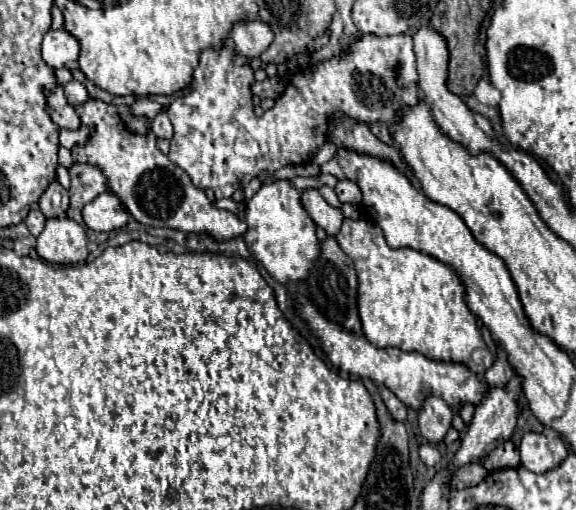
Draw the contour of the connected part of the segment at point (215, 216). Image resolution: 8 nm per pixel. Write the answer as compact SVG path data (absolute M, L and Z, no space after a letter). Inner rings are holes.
M88 100L78 106L78 116L82 116L82 124L94 124L96 130L84 146L72 148L74 160L102 168L108 176L110 192L122 200L138 222L184 232L208 232L218 240L246 232L246 222L236 212L214 208L214 202L200 188L194 188L190 178L156 148L156 136L150 132L146 118L132 116L128 106L112 106L100 100Z

